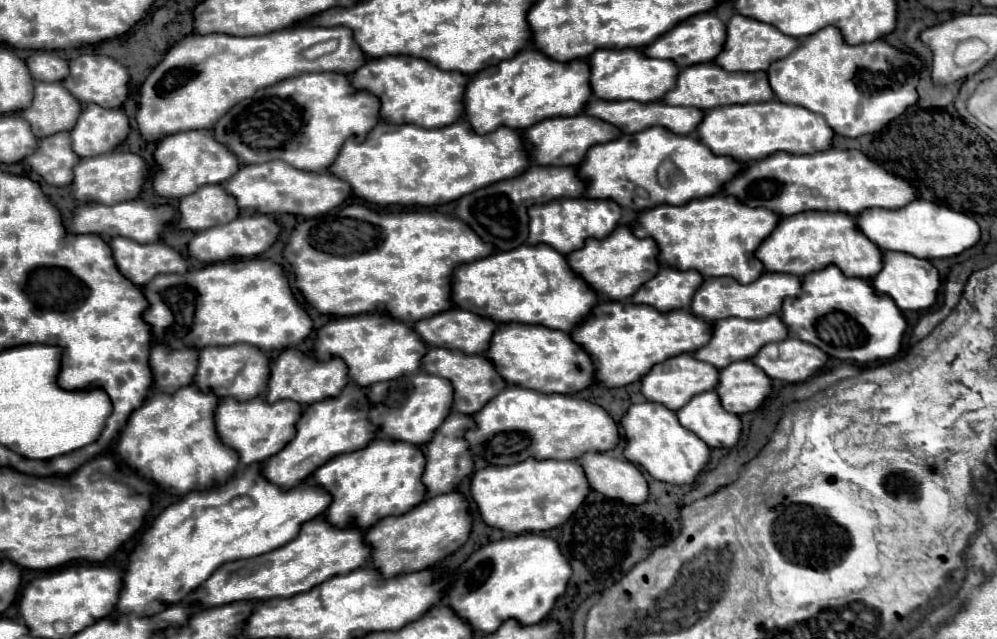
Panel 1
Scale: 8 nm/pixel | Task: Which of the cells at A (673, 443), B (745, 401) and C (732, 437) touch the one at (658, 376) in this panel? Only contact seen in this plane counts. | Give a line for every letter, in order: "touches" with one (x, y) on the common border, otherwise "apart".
A: touches (662, 405)
B: touches (718, 380)
C: touches (694, 396)

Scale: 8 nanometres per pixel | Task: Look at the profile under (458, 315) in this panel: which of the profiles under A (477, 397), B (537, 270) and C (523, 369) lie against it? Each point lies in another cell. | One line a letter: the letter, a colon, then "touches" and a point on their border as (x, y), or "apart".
A: touches (457, 349)
B: touches (477, 313)
C: touches (491, 339)

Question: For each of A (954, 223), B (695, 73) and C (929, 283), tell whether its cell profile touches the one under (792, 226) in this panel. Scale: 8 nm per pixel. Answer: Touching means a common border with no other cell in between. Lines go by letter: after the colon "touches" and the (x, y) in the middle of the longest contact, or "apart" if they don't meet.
A: touches (866, 236)
B: apart
C: touches (881, 267)

